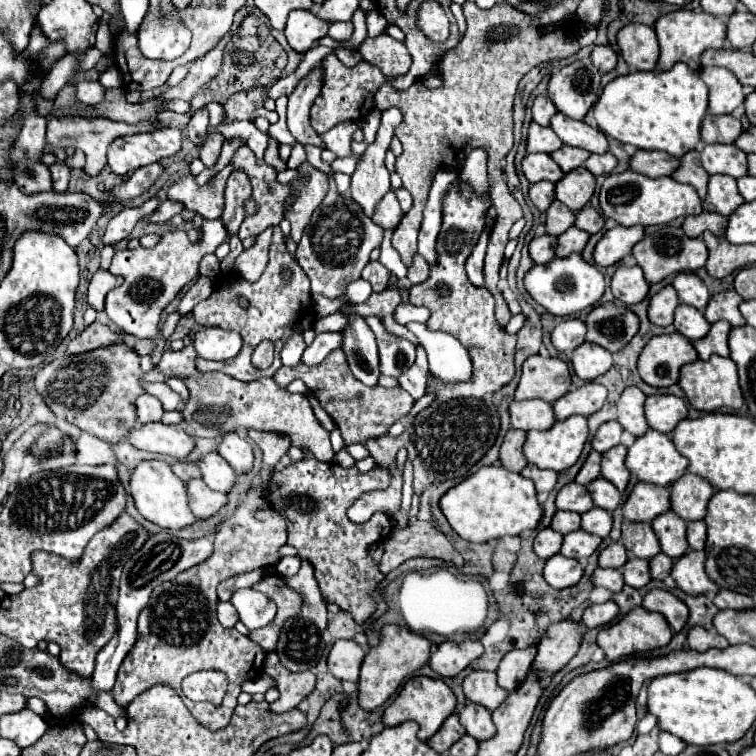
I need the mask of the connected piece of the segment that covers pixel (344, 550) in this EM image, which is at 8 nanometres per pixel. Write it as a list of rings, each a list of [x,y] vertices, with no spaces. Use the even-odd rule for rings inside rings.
[[[301,450],[303,458],[299,462],[273,470],[267,492],[269,504],[273,510],[283,508],[281,516],[287,520],[289,530],[287,540],[299,550],[301,558],[313,564],[325,602],[337,602],[341,610],[353,614],[355,622],[365,622],[375,612],[371,592],[385,578],[379,566],[367,556],[367,550],[389,536],[391,520],[385,514],[375,514],[369,522],[353,524],[347,518],[347,508],[365,492],[385,490],[391,482],[391,472],[385,466],[375,466],[369,472],[359,472],[355,466],[341,468],[335,462],[317,462],[309,450]]]

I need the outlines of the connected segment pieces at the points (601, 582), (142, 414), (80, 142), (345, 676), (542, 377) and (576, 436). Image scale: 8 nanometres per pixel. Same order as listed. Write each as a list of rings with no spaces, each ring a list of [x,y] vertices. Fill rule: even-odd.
[[[595,568],[595,572],[591,574],[591,582],[593,586],[603,586],[611,592],[619,592],[625,586],[621,570],[615,568]]]
[[[143,394],[143,396],[139,396],[137,398],[137,402],[135,402],[135,406],[137,406],[137,418],[139,418],[139,422],[157,422],[157,420],[161,420],[161,416],[163,416],[163,406],[161,406],[161,402],[155,398],[155,396],[149,396],[149,394]]]
[[[53,118],[47,122],[47,136],[45,142],[53,146],[61,146],[63,148],[76,148],[83,150],[87,156],[87,164],[83,170],[86,176],[97,176],[101,172],[101,168],[107,164],[107,148],[109,144],[125,134],[139,134],[139,132],[151,132],[155,126],[151,120],[139,122],[139,124],[125,124],[125,122],[113,122],[107,118],[95,118],[95,120],[85,120],[85,118]]]
[[[337,640],[329,652],[327,666],[335,678],[357,682],[363,658],[363,648],[357,646],[353,640]]]
[[[539,354],[529,356],[521,368],[521,380],[515,390],[515,400],[541,398],[555,402],[561,398],[571,384],[569,366],[559,358],[543,358]]]
[[[587,418],[557,420],[551,430],[529,430],[523,454],[529,464],[561,472],[573,466],[587,442]]]

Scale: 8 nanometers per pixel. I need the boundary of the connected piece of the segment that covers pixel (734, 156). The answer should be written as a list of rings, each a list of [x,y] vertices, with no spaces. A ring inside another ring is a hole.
[[[707,144],[701,148],[701,162],[709,174],[741,178],[747,174],[747,154],[735,144]]]

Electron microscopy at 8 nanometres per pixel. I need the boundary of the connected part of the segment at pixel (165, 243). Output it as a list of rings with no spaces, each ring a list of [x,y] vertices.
[[[205,220],[203,222],[203,240],[201,244],[191,244],[187,234],[183,230],[173,230],[163,234],[159,244],[155,248],[143,248],[139,246],[137,250],[121,250],[115,254],[109,266],[111,274],[123,276],[125,282],[123,286],[111,290],[105,300],[105,312],[109,320],[127,334],[133,334],[137,338],[157,338],[159,344],[151,352],[153,360],[157,362],[161,352],[163,352],[163,338],[159,338],[159,316],[167,308],[167,304],[187,286],[191,280],[199,276],[199,262],[205,254],[215,252],[219,244],[227,240],[227,230],[225,224],[217,220]]]

